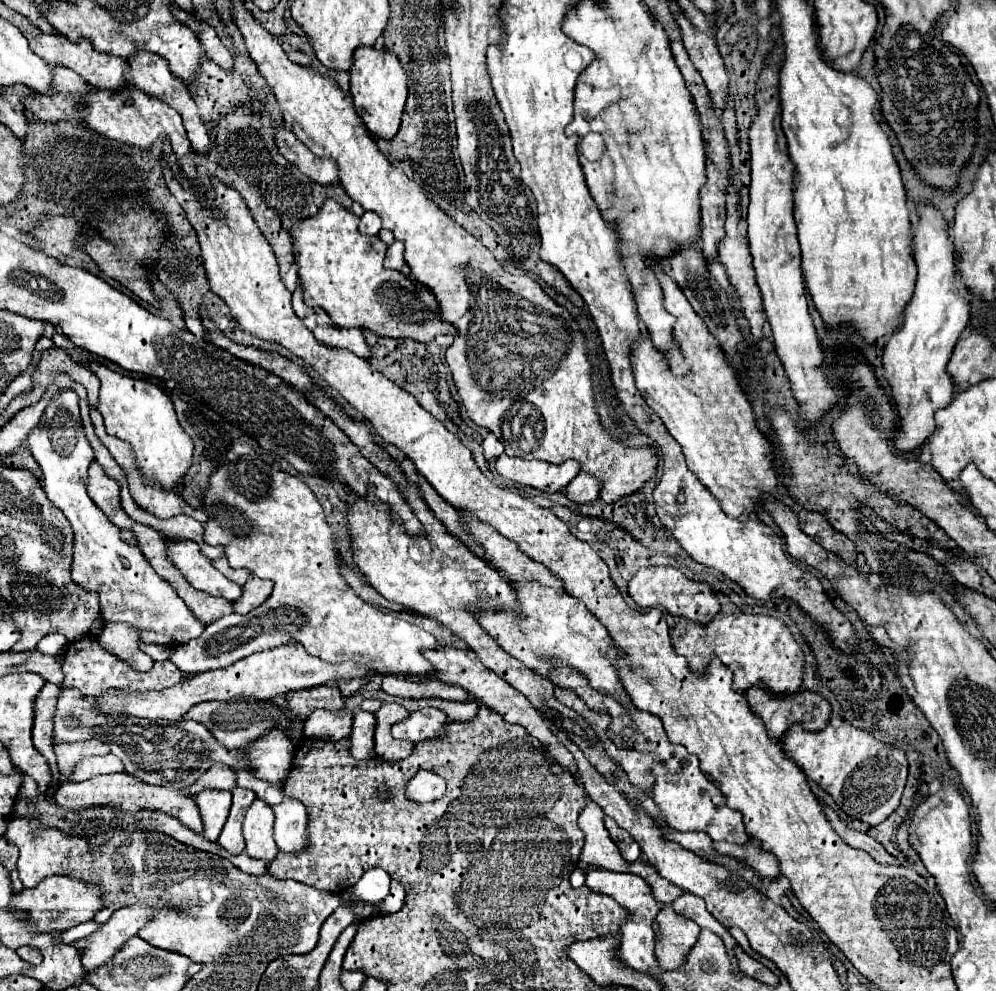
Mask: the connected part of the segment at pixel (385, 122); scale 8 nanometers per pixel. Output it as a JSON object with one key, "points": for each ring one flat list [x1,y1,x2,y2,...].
{"points":[[359,47,355,51,355,63,351,67,351,97,355,101,355,111,363,119,369,133,381,139,393,139,399,131,407,99,407,79,397,55,385,49]]}

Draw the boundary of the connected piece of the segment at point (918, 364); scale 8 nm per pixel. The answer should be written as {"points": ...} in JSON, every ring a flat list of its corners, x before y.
{"points":[[919,203,917,215,919,223,913,233,913,255,919,269,917,287,905,307,901,329,891,335,883,353,885,379,889,381,901,419,901,431,897,431,893,445,901,453,913,453,933,435,935,411,947,407,949,399,953,399,953,381,945,367,961,331,969,325,969,303,955,287,955,251,949,243,943,217,927,203]]}

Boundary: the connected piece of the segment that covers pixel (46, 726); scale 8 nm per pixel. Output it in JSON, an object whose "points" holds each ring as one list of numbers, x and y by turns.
{"points":[[41,697,41,703,35,703,33,713,33,745,45,757,51,759,51,717,55,709,55,697]]}

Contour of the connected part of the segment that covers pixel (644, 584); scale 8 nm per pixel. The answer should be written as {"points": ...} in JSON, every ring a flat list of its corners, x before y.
{"points":[[645,567,637,571,637,575,629,581,629,595,643,609,663,607,673,617,687,617,701,625,707,625,719,613,719,601,709,585,683,577,683,573,675,567]]}

